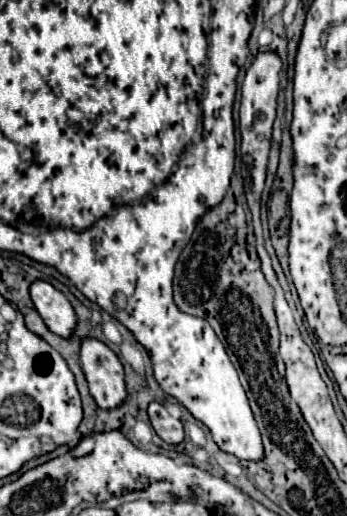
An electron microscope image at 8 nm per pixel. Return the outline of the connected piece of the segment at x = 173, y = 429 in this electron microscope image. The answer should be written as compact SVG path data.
M159 402L149 404L149 420L151 420L151 426L155 428L155 432L159 434L159 438L163 438L167 444L183 442L185 434L183 434L181 420L173 418L163 404L159 404Z

